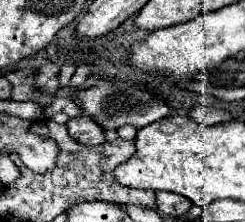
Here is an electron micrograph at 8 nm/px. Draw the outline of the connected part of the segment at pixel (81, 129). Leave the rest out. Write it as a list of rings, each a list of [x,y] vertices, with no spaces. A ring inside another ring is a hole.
[[[86,115],[74,117],[66,123],[68,133],[74,141],[82,143],[82,145],[100,145],[104,143],[104,131],[102,127],[98,127],[96,123],[92,123],[92,119],[88,119]]]

